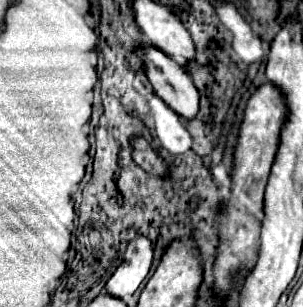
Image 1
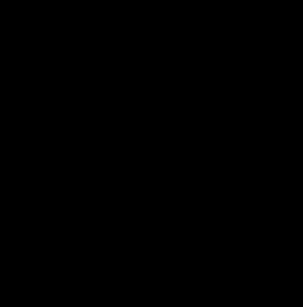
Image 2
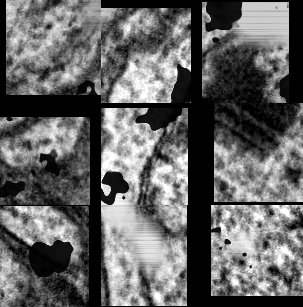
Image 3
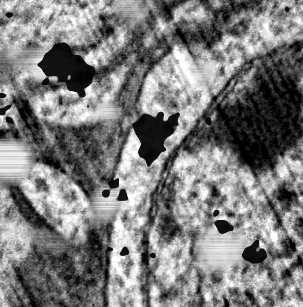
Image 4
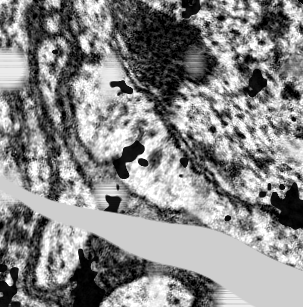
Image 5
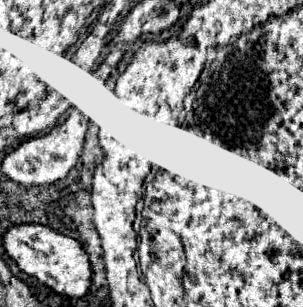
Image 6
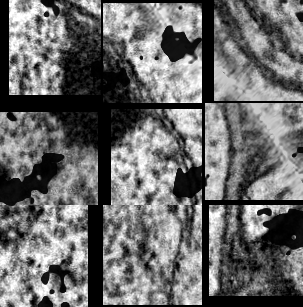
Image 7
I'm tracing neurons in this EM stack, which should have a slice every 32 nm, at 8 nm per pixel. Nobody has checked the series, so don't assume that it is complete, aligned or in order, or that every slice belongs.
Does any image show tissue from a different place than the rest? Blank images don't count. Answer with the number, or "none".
1

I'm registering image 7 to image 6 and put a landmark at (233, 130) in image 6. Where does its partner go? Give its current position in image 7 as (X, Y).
(93, 126)

